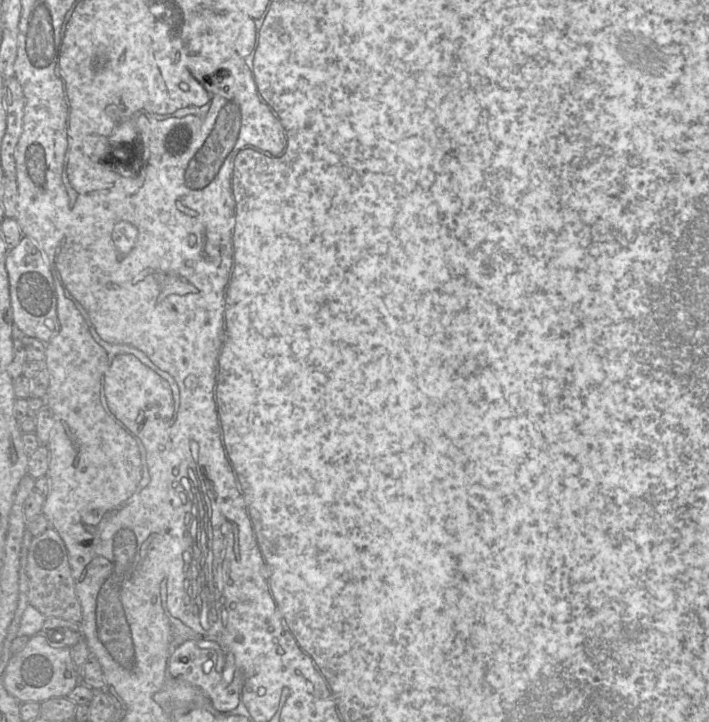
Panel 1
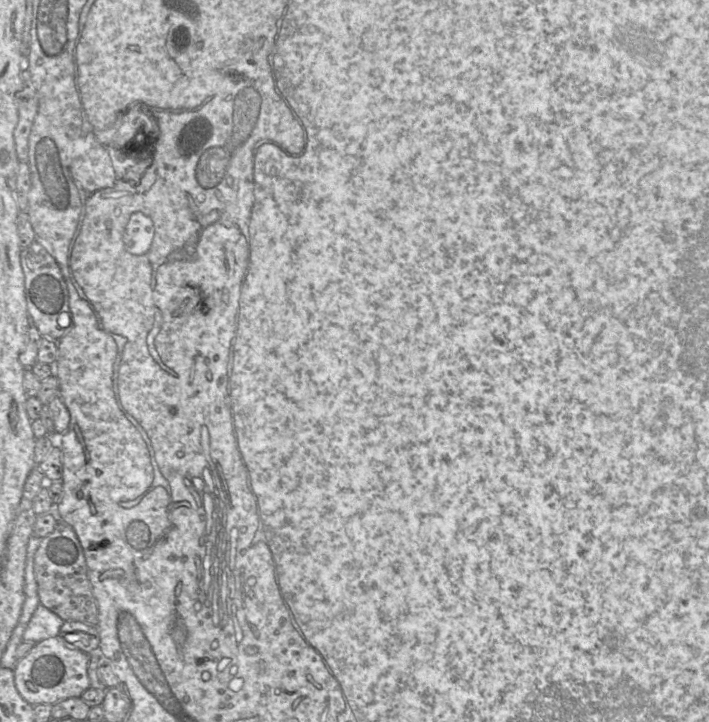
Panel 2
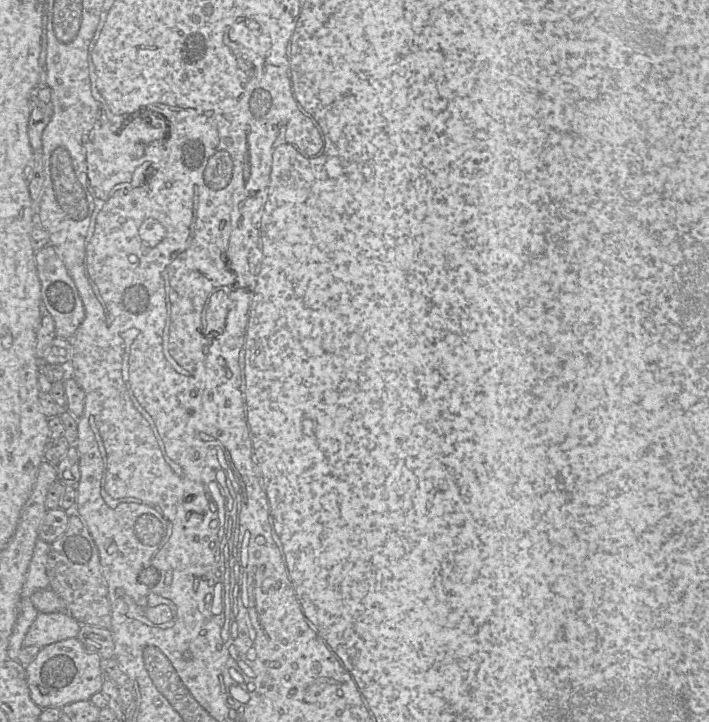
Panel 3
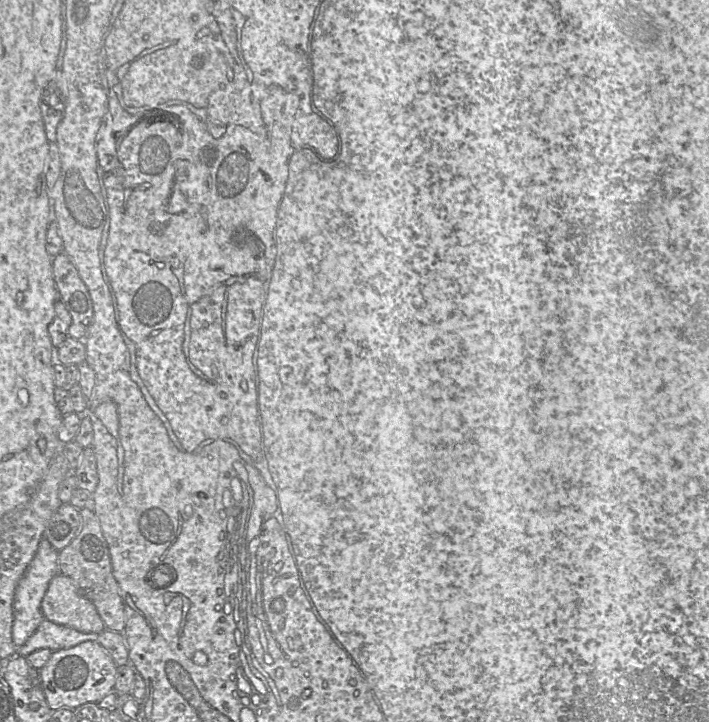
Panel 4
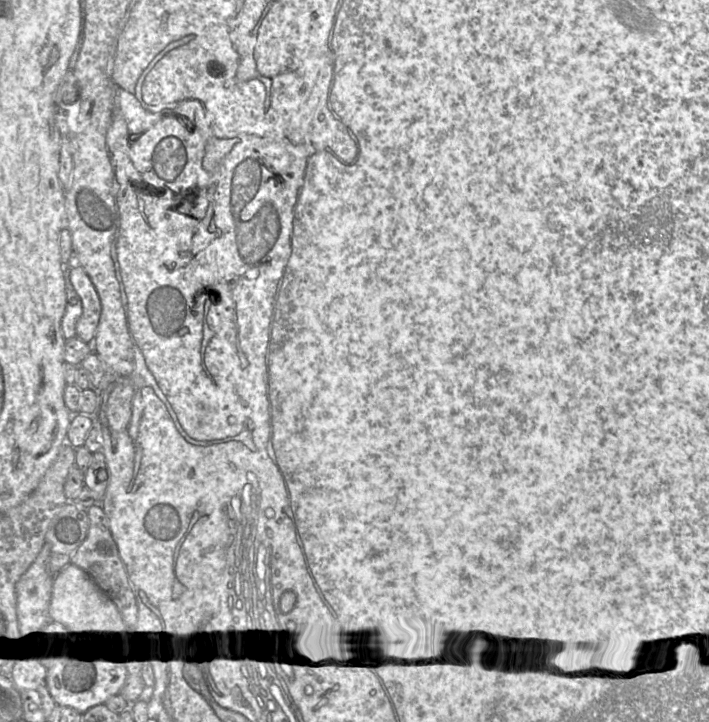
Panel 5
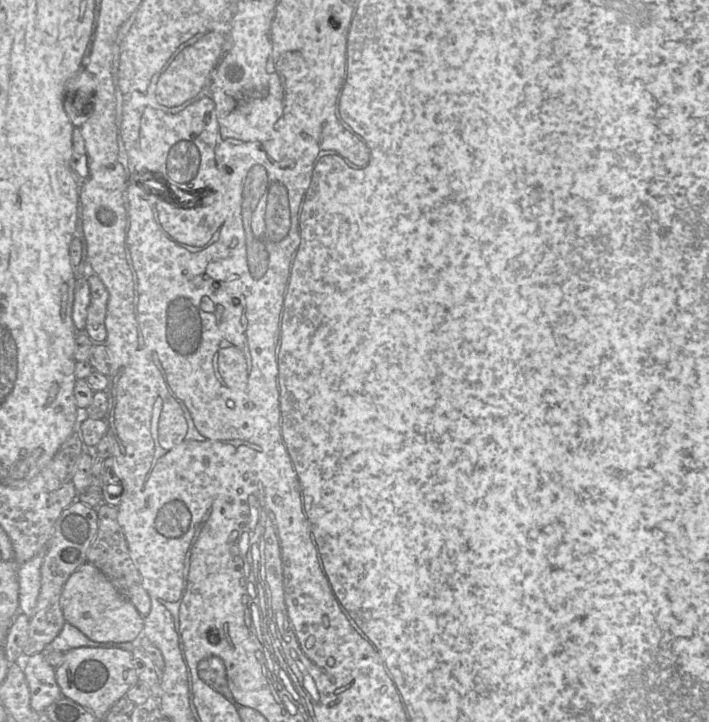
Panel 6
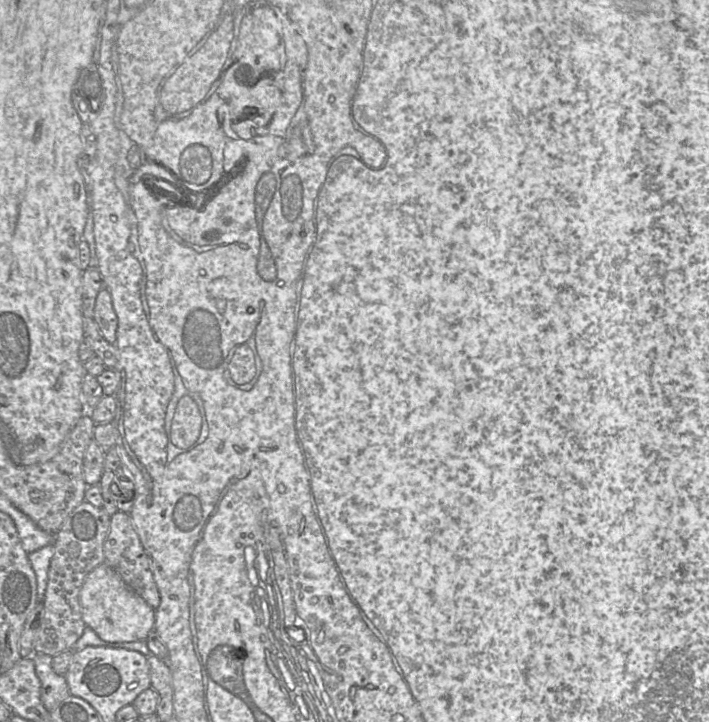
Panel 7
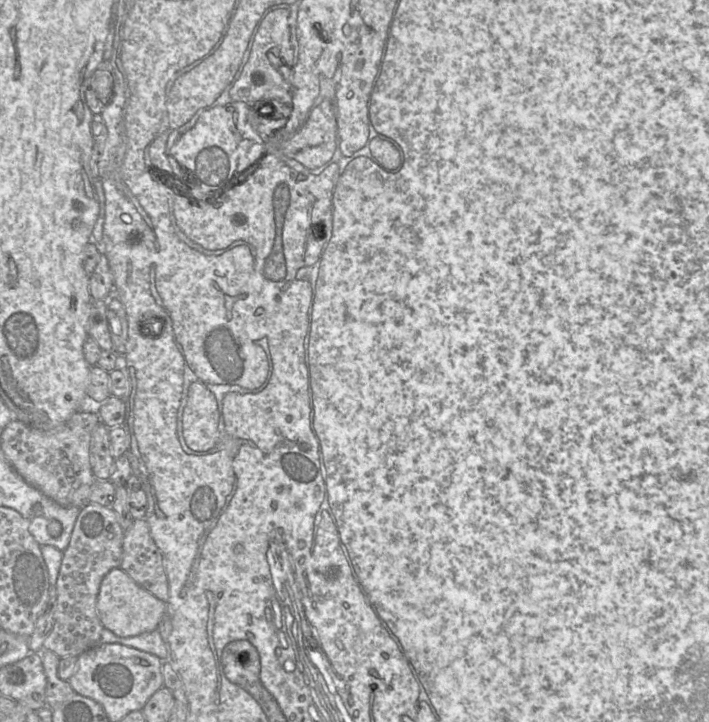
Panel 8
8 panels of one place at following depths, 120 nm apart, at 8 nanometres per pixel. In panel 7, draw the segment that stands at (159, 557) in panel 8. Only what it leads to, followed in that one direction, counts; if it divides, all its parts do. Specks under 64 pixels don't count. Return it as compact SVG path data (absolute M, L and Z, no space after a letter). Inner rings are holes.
M119 510L110 516L110 529L103 551L105 557L104 564L110 566L129 588L156 610L160 605L161 598L154 579L152 562L140 541L129 514Z

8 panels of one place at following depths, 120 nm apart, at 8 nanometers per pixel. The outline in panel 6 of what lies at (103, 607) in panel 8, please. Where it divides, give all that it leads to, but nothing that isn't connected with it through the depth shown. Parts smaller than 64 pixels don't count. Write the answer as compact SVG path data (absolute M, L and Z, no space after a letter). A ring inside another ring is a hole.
M82 564L66 581L60 606L67 623L95 642L138 642L143 636L144 617L94 565Z

